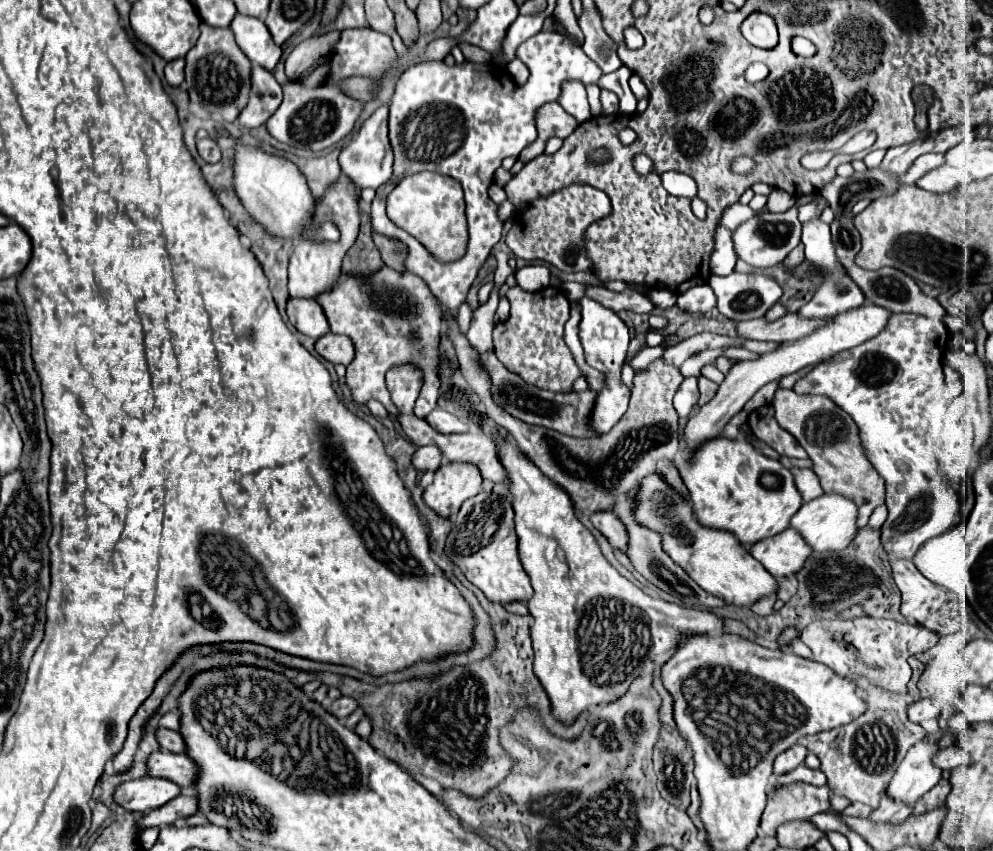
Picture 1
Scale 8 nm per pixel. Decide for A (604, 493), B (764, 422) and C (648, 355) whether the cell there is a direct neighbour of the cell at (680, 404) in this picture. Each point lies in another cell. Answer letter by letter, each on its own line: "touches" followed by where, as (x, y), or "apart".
A: touches (673, 398)
B: apart
C: apart

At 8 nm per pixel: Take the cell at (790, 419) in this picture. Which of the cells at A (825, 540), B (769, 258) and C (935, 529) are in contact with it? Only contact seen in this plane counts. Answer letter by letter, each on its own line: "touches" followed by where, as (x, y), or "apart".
A: touches (851, 501)
B: apart
C: touches (856, 432)

